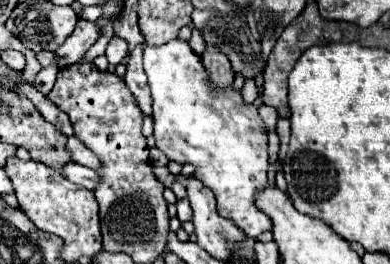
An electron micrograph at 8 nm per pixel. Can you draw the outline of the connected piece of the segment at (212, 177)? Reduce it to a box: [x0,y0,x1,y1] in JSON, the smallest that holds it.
[143,40,271,238]

